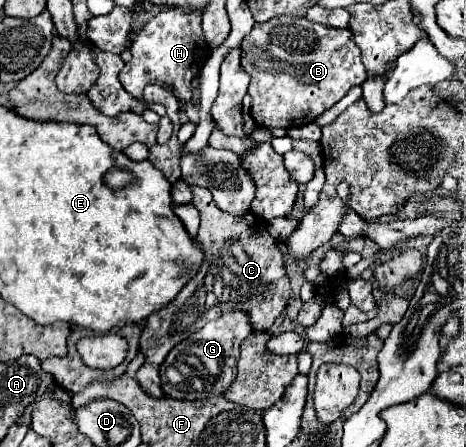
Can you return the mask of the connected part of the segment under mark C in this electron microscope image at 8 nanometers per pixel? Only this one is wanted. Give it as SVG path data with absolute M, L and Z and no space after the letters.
M194 185L192 195L192 205L200 211L200 229L196 239L204 245L206 257L200 271L184 285L178 297L166 309L150 315L142 325L140 351L144 355L144 363L160 365L174 345L202 329L208 321L234 309L246 311L256 331L266 331L292 297L292 287L284 271L284 257L278 249L278 241L268 233L266 221L252 215L252 229L246 219L220 211L206 187Z

